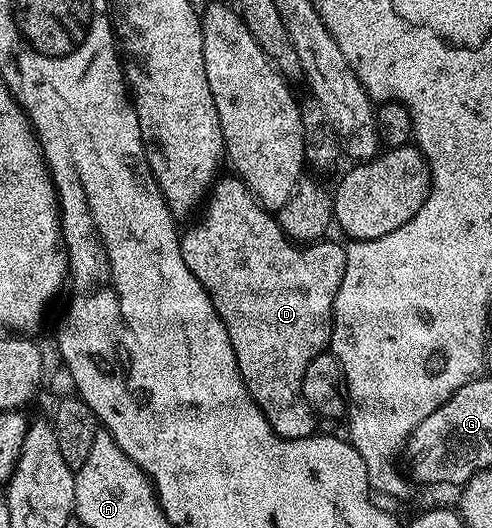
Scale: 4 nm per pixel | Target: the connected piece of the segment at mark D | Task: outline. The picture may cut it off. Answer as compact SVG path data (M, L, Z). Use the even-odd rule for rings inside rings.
M236 177L218 178L204 200L197 223L180 232L183 261L195 273L199 285L207 289L215 313L231 337L235 361L247 393L259 405L263 417L281 439L305 439L318 430L318 416L303 397L303 373L316 355L328 348L333 332L335 293L343 281L345 247L342 244L318 241L304 245L294 242L277 224L274 212L265 210L249 191L245 182Z

